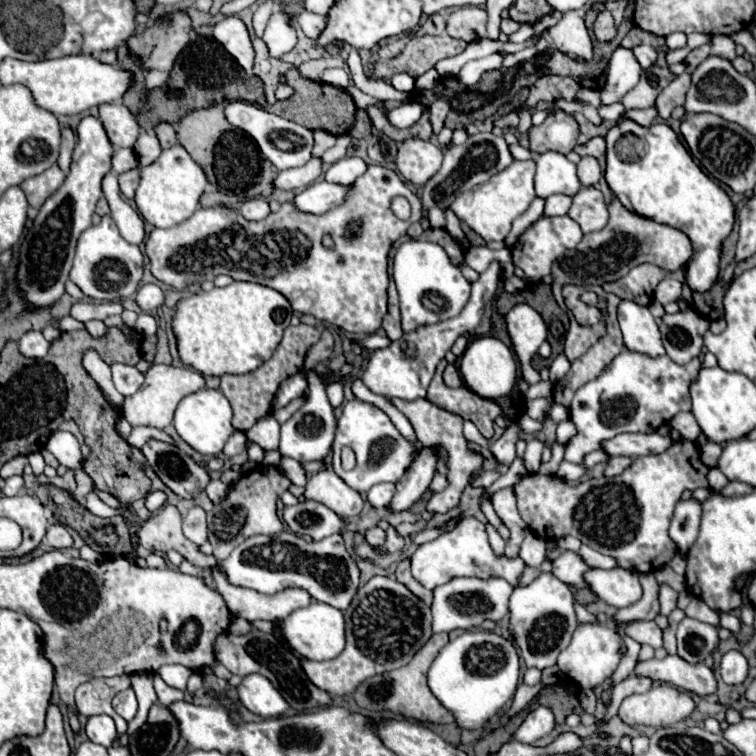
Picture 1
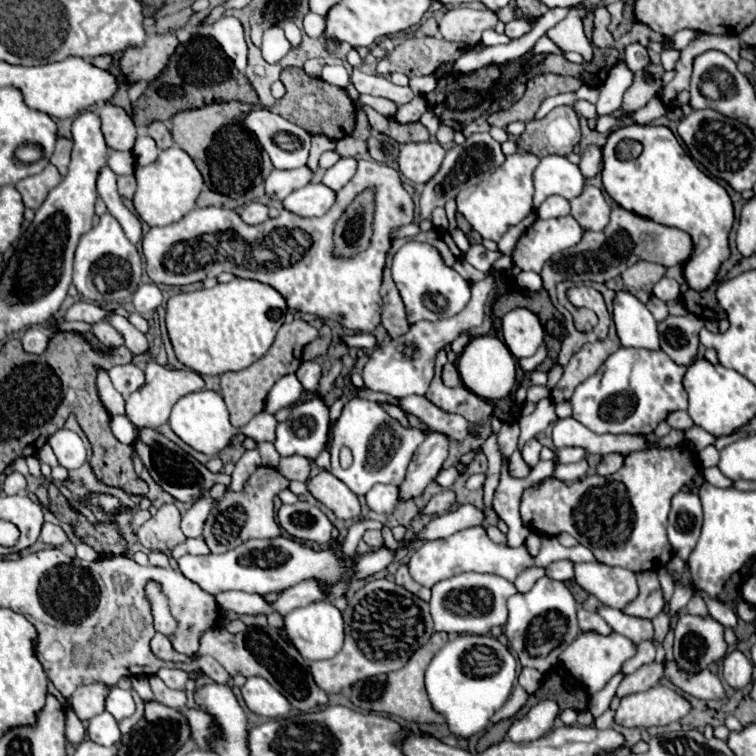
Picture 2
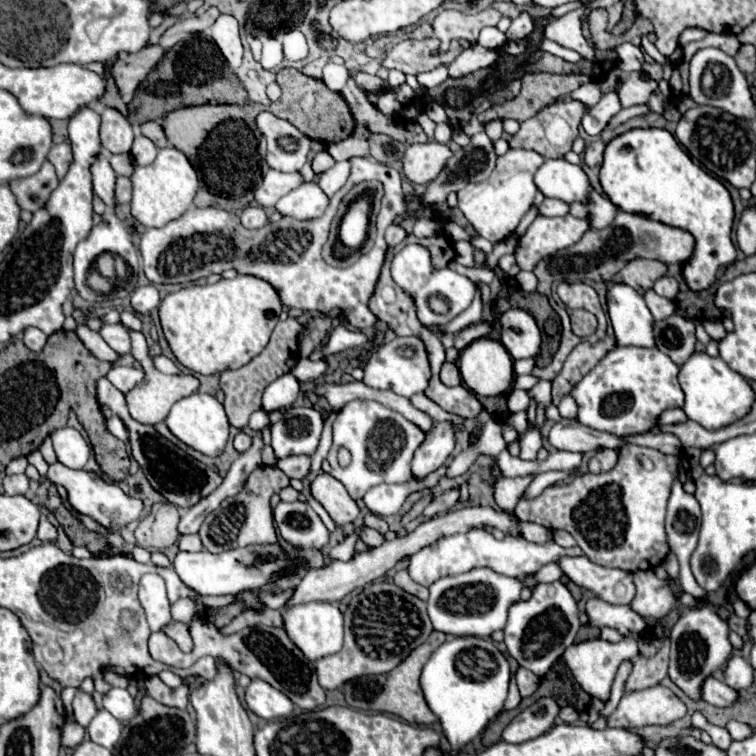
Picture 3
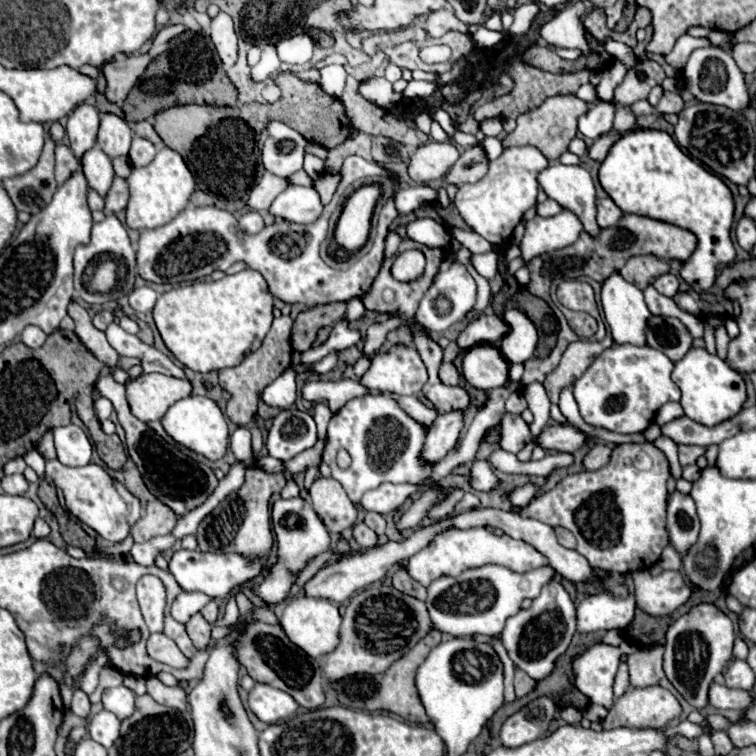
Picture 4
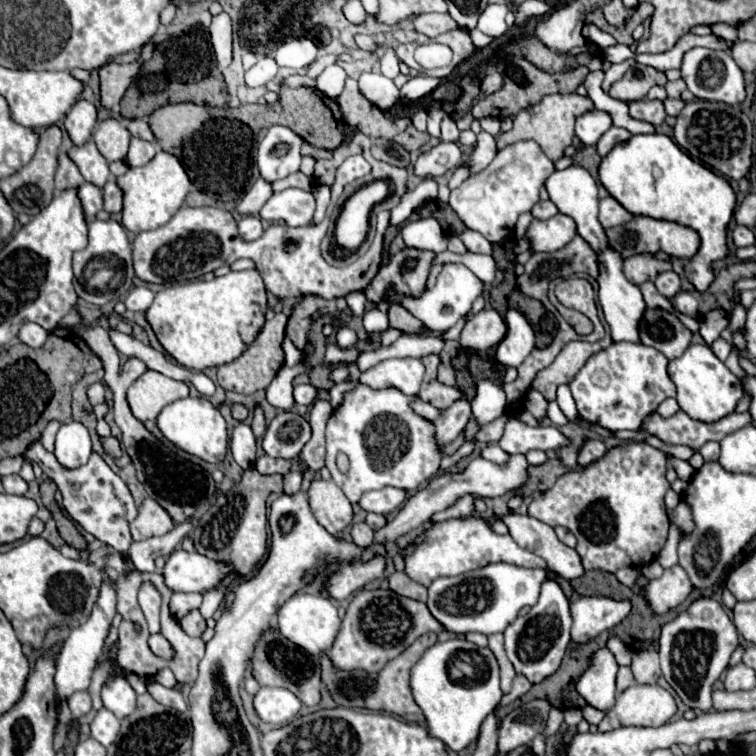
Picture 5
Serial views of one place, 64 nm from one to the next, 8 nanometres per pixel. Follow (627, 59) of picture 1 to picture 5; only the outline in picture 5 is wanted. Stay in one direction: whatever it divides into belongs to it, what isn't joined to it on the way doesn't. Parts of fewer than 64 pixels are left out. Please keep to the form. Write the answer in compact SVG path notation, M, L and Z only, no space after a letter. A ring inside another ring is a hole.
M594 108L576 120L576 136L580 138L582 144L596 144L598 138L610 126L612 126L612 118L608 116L608 112L600 112Z

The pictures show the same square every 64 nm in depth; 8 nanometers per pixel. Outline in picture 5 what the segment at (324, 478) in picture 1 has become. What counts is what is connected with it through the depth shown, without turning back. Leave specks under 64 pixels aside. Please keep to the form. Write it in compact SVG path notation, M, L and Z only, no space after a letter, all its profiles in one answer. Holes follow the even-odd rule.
M316 478L308 490L310 508L316 520L330 532L340 534L344 528L352 524L354 512L350 500L344 496L342 488L336 486L334 480Z

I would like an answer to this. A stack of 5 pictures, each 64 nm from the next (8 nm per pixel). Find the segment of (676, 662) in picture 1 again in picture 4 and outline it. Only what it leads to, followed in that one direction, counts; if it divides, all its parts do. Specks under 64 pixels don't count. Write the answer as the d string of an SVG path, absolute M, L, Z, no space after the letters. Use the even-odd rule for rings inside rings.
M712 682L710 684L710 690L708 690L708 700L714 708L720 708L720 710L726 710L726 708L748 708L752 704L752 698L746 690L732 690L724 684L716 684Z

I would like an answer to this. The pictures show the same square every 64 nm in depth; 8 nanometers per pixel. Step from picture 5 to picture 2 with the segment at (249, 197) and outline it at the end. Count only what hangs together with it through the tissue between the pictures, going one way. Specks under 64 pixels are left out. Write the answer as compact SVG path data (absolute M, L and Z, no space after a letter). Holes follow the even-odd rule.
M308 166L296 168L296 170L272 170L272 174L266 180L266 192L272 198L286 198L290 192L306 186L312 182L314 172Z

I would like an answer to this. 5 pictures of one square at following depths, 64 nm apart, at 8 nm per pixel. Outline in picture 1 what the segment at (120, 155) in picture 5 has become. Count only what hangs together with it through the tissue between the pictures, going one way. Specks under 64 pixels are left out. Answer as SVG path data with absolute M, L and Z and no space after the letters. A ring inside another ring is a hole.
M100 104L100 120L114 148L132 148L136 144L140 126L124 104Z

